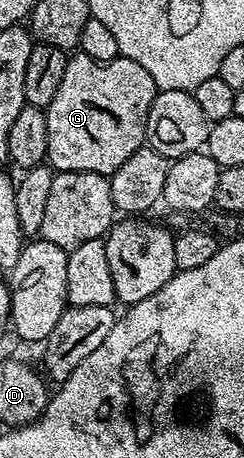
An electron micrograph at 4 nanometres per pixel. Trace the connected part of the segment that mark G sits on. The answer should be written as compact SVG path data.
M75 53L68 58L65 65L65 78L57 88L57 97L45 110L49 125L49 149L46 162L56 172L84 171L109 177L139 147L144 146L147 137L147 118L153 105L157 88L153 77L145 73L145 69L137 61L120 57L108 63L93 61L93 57L85 57Z

